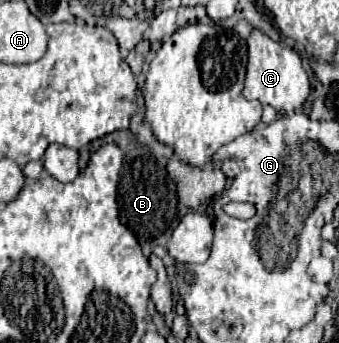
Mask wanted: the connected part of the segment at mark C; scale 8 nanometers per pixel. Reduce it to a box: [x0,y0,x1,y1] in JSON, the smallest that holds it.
[244,28,310,114]

